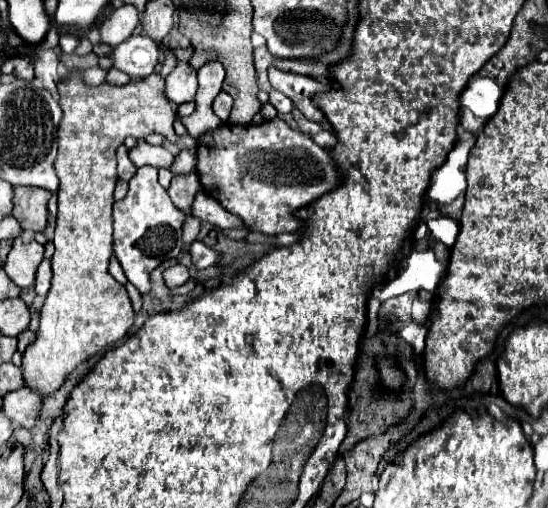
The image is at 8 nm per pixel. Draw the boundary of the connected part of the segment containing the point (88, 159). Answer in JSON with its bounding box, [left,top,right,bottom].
[23,71,197,401]

